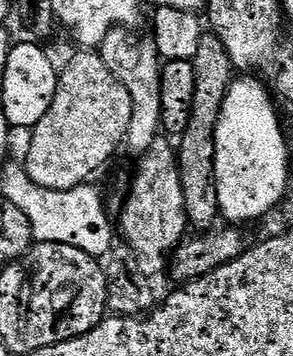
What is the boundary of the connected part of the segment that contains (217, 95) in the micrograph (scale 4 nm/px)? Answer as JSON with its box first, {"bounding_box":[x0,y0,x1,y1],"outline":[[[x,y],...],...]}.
{"bounding_box":[178,32,234,232],"outline":[[[212,32],[201,36],[198,52],[191,63],[194,68],[194,104],[190,108],[184,133],[178,138],[178,161],[188,226],[196,232],[207,232],[222,218],[216,183],[216,133],[218,116],[222,116],[222,104],[226,104],[226,96],[234,81],[234,67],[226,52],[226,44],[222,44],[222,40]]]}

